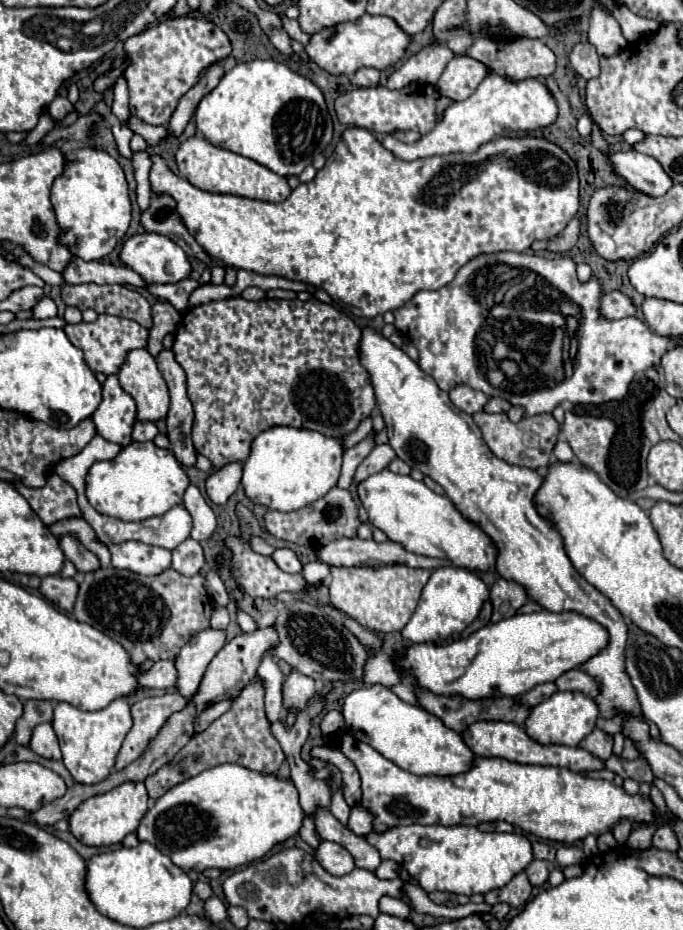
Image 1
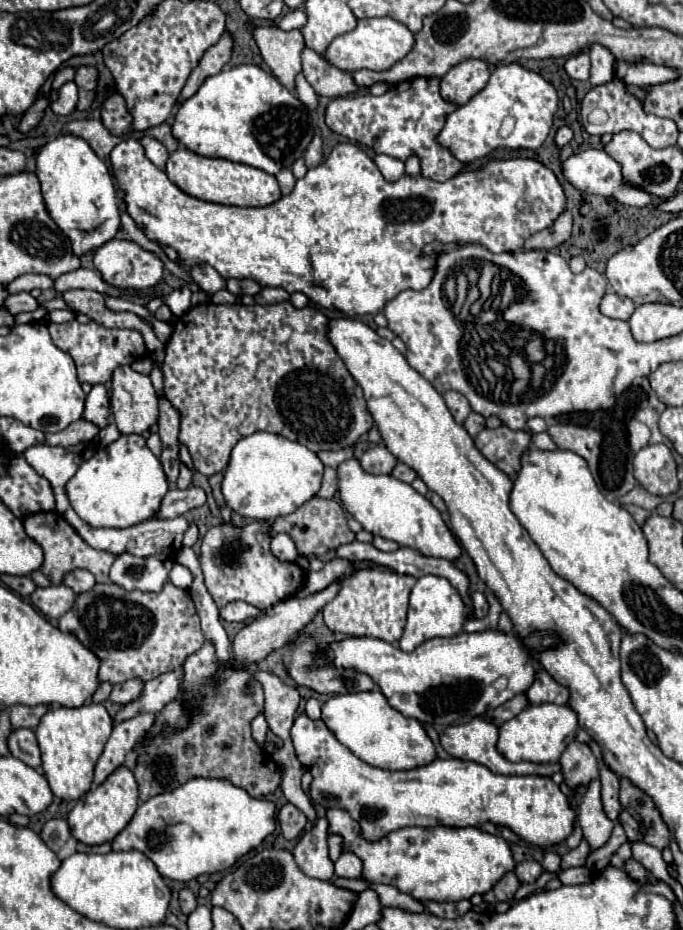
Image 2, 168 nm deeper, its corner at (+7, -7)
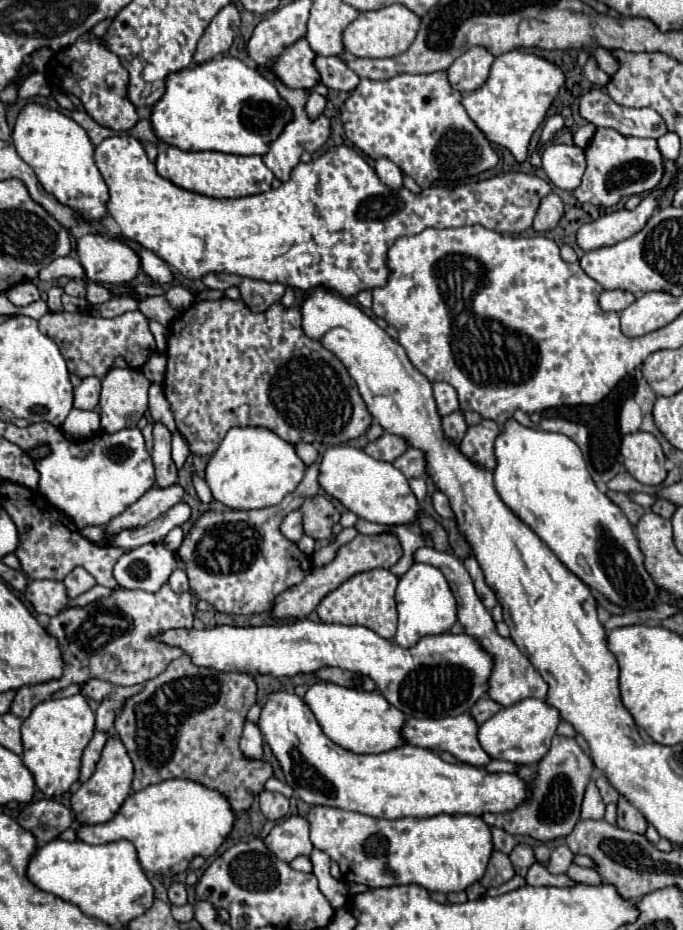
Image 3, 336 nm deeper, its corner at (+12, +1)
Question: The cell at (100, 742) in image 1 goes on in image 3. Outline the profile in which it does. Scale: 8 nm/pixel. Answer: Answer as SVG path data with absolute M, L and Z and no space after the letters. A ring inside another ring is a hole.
M72 695L64 699L48 699L36 705L28 719L22 723L24 765L32 771L36 787L48 797L60 797L70 791L72 783L80 777L80 759L90 743L96 727L96 715L84 695Z

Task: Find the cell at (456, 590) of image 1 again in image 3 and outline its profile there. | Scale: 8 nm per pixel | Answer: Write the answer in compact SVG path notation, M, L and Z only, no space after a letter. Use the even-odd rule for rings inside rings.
M414 563L402 577L396 589L398 605L398 631L394 641L400 647L412 647L428 633L448 633L456 623L456 599L444 573L438 567L426 563Z

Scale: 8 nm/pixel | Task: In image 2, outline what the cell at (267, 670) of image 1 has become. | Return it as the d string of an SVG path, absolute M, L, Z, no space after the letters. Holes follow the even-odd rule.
M259 715L259 717L255 717L255 719L253 719L253 723L251 723L251 733L253 733L253 737L255 737L257 745L265 747L265 737L267 737L267 721L265 721L265 717L263 717L263 715Z

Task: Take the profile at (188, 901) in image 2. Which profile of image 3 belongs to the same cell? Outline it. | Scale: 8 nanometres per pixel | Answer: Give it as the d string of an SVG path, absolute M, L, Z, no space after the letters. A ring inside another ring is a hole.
M172 883L168 889L168 899L172 905L186 905L186 901L188 901L186 885L184 883Z

